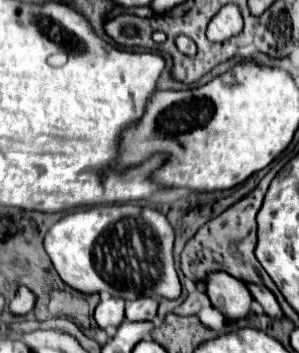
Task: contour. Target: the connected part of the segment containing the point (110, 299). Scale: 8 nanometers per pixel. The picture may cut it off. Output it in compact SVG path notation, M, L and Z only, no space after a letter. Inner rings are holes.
M104 296L96 306L94 318L100 328L118 328L124 320L124 300L118 296Z

